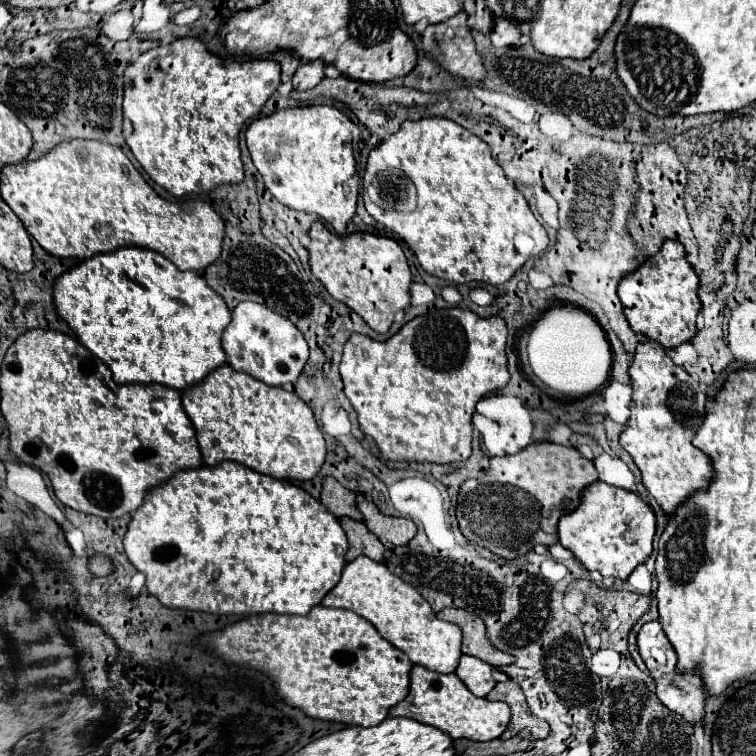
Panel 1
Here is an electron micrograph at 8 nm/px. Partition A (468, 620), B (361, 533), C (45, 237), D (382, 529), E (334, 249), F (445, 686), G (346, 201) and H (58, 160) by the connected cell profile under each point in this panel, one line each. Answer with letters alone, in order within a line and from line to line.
A
B
C H
D
E
F
G

